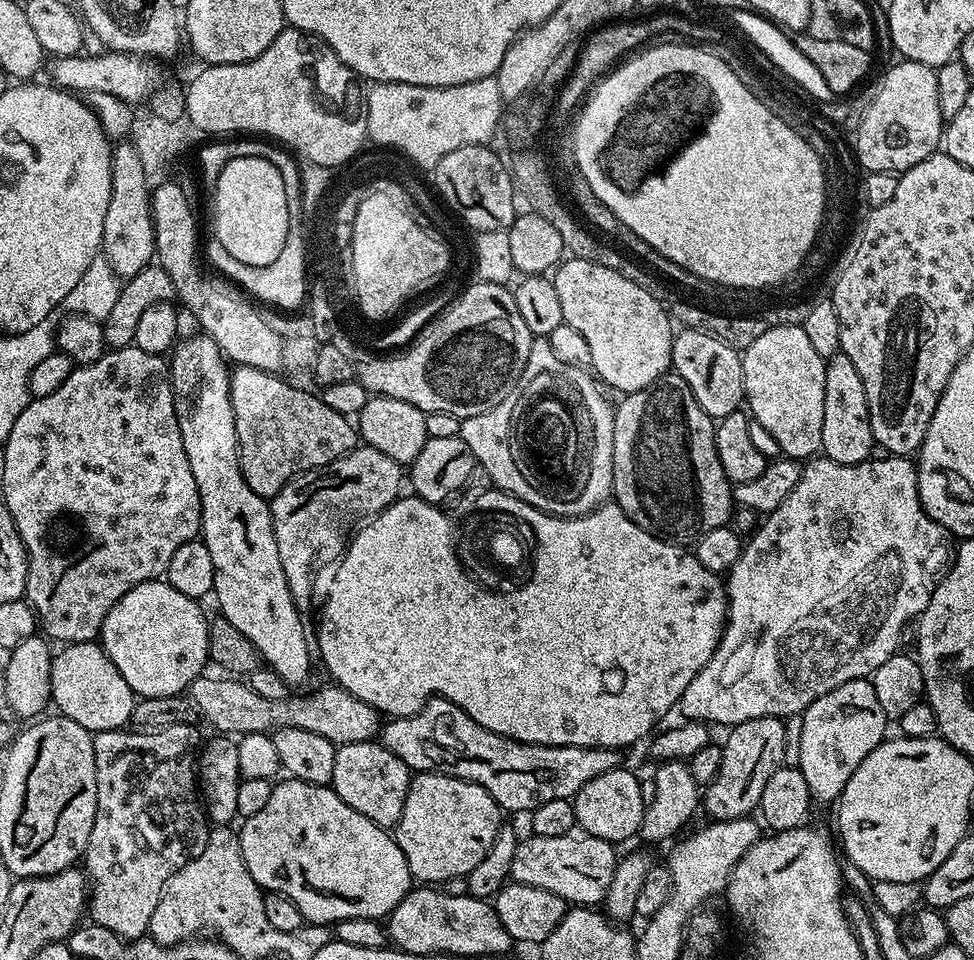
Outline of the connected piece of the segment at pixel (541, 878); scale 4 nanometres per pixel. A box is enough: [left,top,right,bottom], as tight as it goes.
[511,834,618,906]

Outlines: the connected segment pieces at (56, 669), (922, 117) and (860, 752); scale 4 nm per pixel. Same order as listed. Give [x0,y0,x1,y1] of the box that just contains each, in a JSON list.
[[51,643,137,733],[854,59,946,173],[798,678,890,802]]

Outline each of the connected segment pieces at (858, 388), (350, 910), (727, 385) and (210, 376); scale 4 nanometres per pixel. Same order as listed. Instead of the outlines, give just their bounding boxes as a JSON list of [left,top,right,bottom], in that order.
[[822,352,873,464],[238,779,414,926],[672,328,745,420],[170,334,312,690]]

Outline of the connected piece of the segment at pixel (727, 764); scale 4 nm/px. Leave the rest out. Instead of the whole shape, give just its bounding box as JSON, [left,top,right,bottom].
[702,716,788,821]

